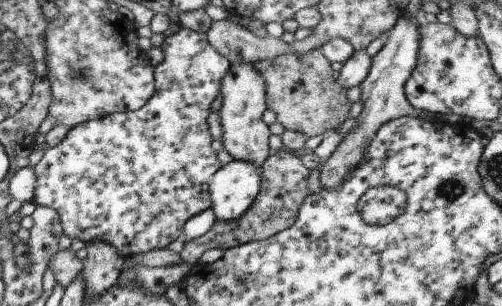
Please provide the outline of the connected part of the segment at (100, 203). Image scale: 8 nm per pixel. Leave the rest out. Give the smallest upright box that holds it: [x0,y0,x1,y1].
[32,28,229,259]

